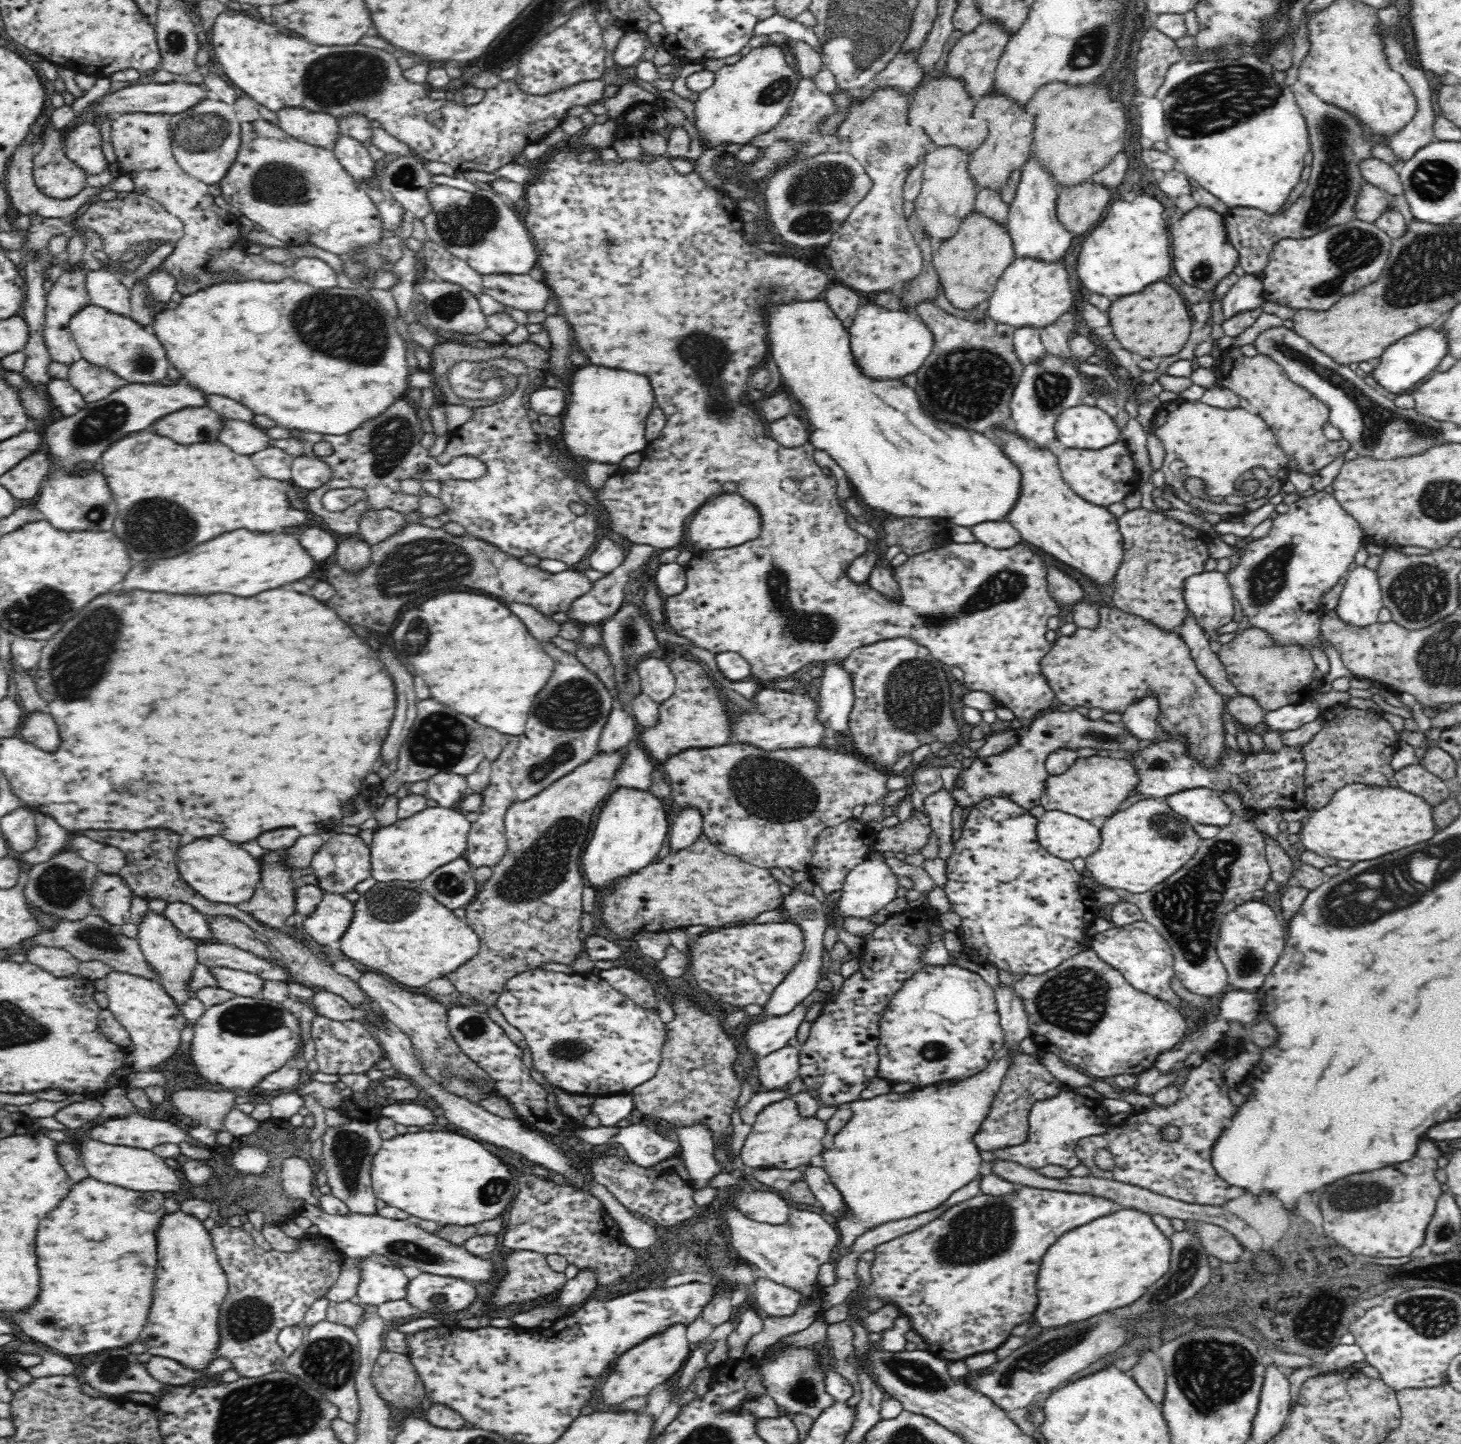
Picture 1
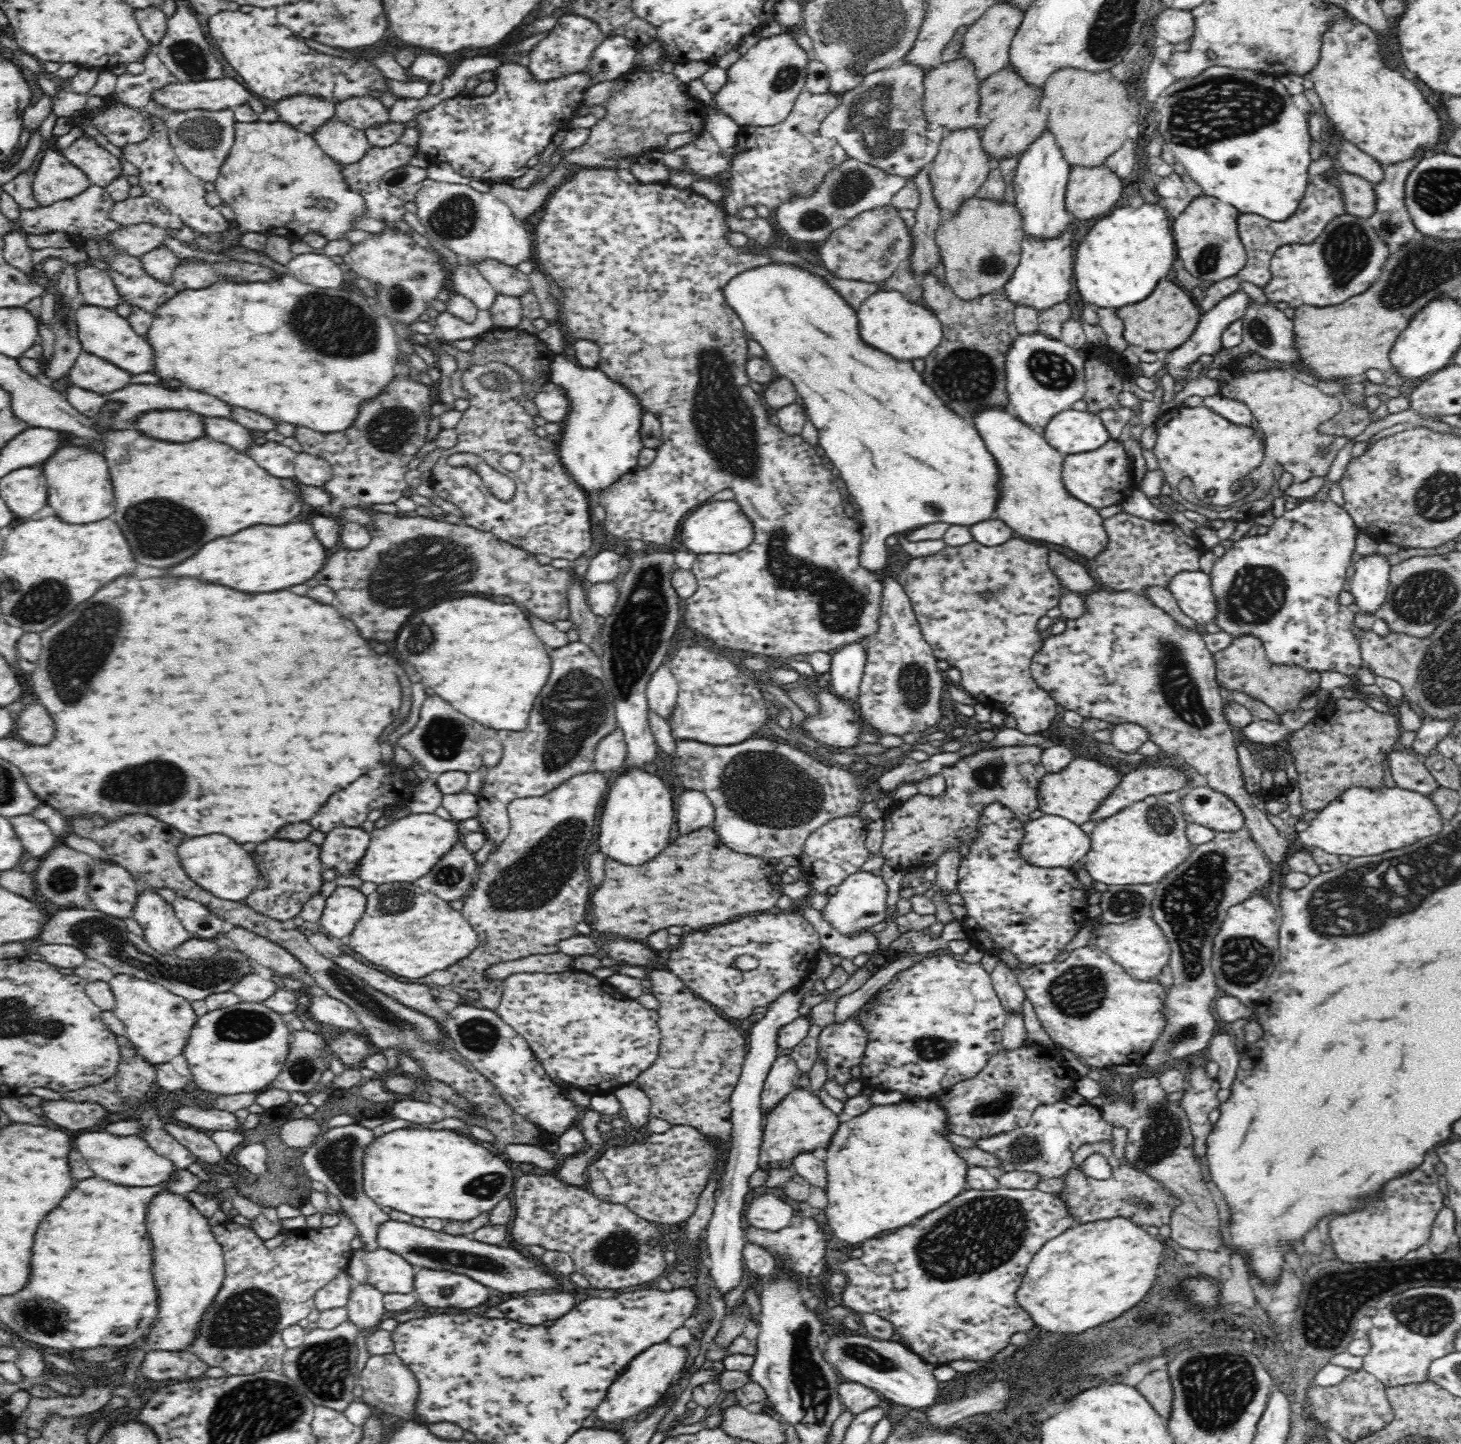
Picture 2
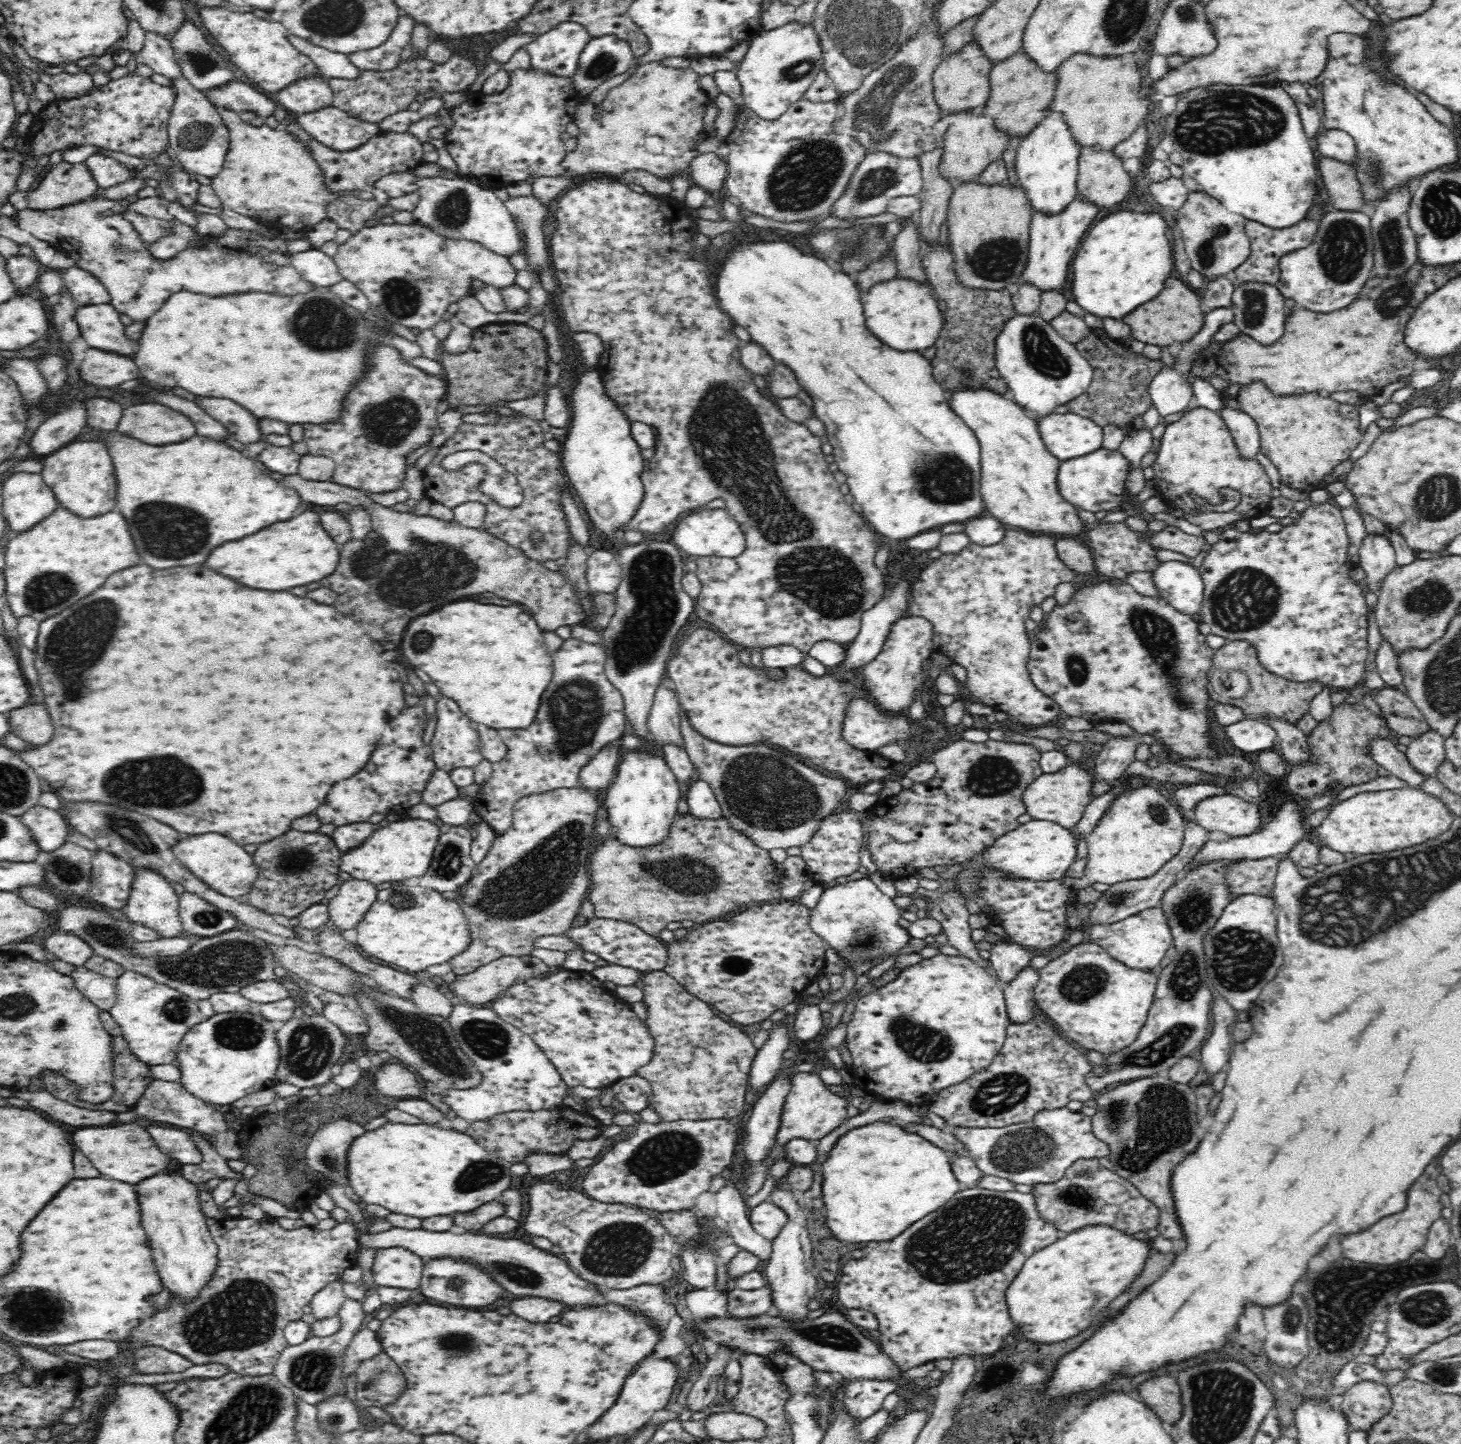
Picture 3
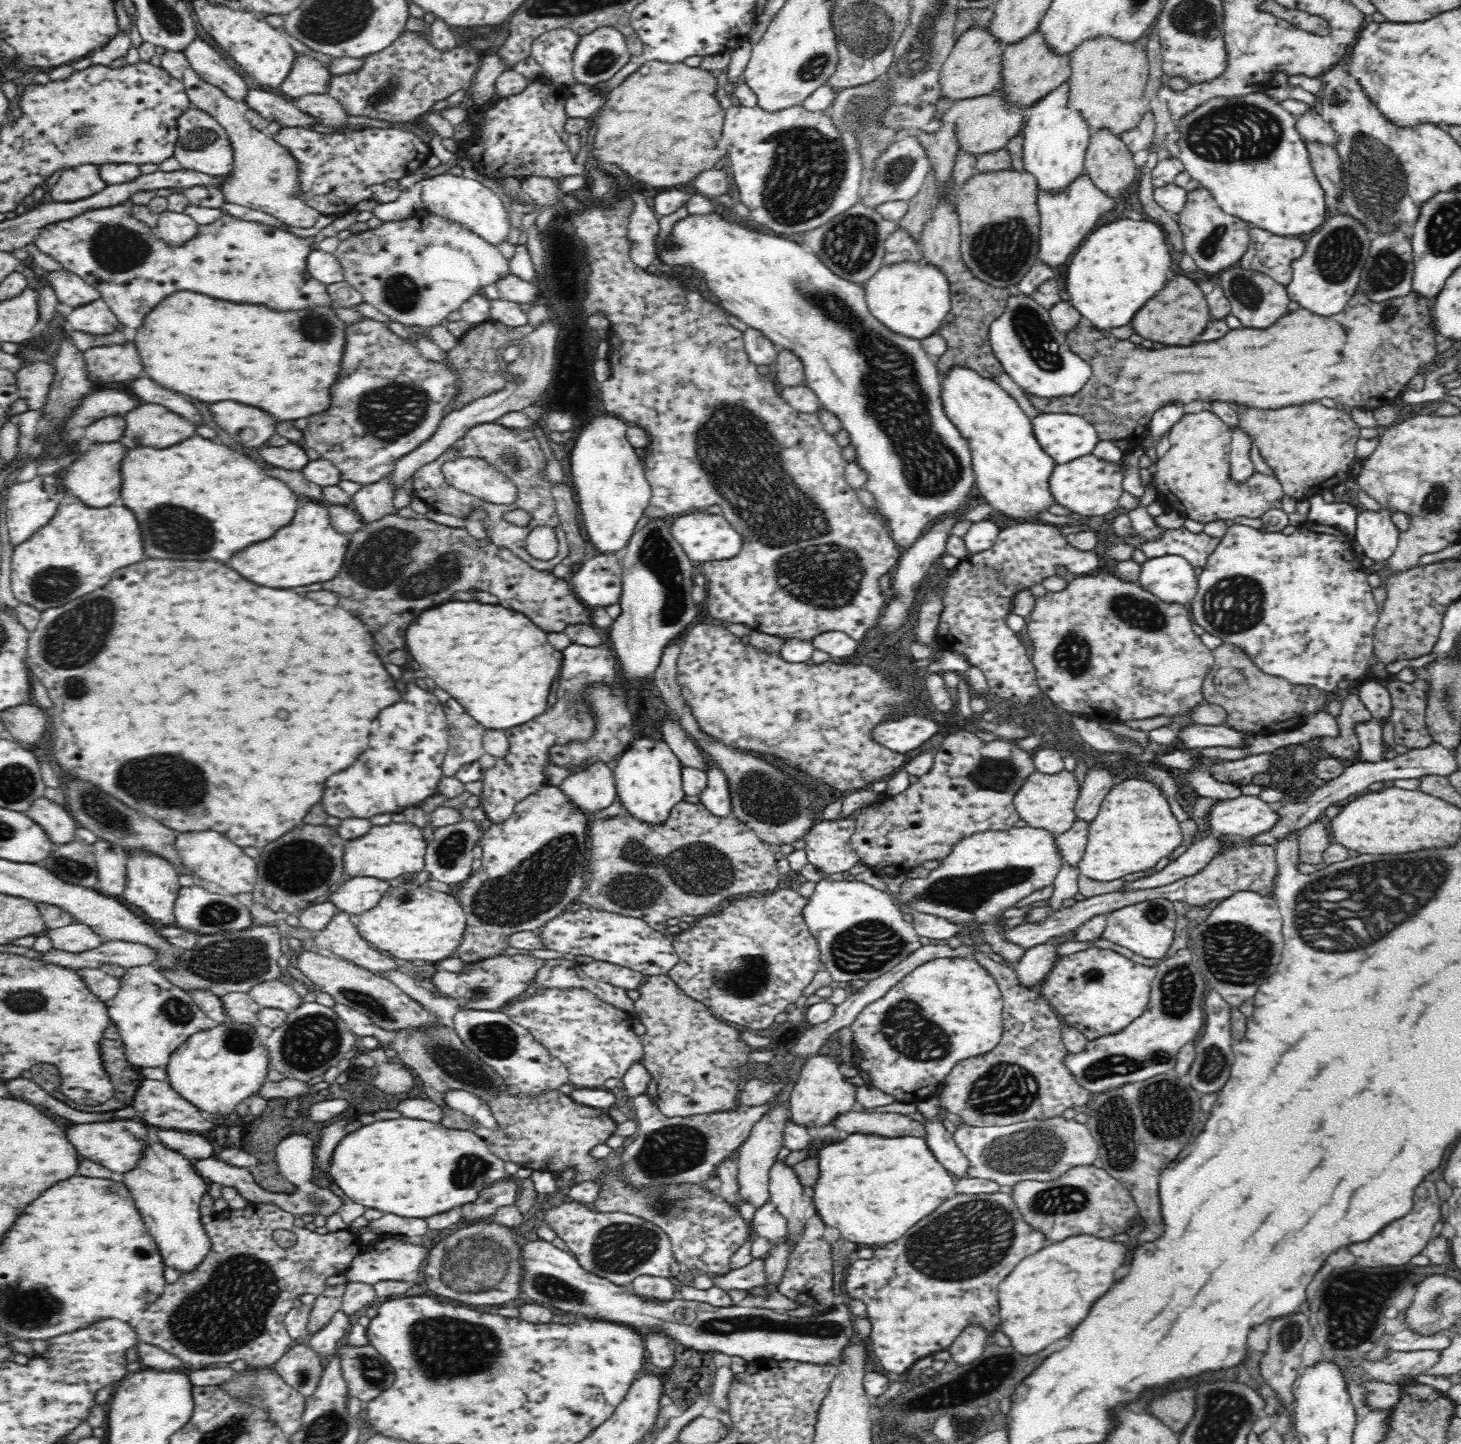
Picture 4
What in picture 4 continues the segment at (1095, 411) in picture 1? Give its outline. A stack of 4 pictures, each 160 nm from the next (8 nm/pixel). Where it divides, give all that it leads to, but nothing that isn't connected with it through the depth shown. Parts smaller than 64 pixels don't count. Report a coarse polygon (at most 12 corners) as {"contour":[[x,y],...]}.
{"contour":[[1042,412],[1031,421],[1057,465],[1092,453],[1095,426],[1080,415]]}

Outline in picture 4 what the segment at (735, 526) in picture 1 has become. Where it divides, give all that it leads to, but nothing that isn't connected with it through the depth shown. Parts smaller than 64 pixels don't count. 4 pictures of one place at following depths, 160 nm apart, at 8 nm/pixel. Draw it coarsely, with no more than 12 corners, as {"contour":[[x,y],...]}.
{"contour":[[720,514],[677,516],[670,531],[690,561],[735,558],[742,536]]}

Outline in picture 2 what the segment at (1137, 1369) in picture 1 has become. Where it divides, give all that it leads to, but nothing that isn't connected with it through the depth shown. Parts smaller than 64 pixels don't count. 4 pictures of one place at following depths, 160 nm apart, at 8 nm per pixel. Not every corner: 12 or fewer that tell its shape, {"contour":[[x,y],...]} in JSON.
{"contour":[[1168,1372],[1146,1374],[1136,1388],[1168,1420],[1172,1404]]}

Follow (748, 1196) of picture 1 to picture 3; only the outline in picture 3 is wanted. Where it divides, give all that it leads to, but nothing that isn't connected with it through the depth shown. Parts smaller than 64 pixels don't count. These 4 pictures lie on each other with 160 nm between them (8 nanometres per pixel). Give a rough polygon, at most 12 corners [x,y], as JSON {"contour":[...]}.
{"contour":[[764,1201],[750,1210],[752,1228],[768,1240],[776,1238],[788,1213]]}

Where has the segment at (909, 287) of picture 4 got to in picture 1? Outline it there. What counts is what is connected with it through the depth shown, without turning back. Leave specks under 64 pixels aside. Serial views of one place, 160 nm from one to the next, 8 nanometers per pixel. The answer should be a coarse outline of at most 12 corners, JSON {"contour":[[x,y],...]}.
{"contour":[[859,306],[847,333],[861,376],[914,374],[932,333],[904,310]]}

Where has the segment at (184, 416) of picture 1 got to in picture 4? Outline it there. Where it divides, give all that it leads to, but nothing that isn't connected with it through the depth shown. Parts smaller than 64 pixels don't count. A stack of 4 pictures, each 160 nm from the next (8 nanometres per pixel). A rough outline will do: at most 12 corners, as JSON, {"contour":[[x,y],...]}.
{"contour":[[160,404],[126,412],[124,446],[168,448],[196,428]]}

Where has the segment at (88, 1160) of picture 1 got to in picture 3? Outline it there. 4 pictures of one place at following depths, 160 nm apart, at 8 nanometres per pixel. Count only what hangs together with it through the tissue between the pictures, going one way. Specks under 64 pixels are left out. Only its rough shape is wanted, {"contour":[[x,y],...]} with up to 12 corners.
{"contour":[[136,1121],[74,1132],[76,1148],[112,1180],[138,1184],[169,1156]]}

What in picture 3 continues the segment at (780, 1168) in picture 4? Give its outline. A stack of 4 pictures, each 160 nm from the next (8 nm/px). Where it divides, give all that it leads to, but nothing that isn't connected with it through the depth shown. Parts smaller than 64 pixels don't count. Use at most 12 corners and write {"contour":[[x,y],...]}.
{"contour":[[779,1183],[788,1222],[763,1277],[778,1316],[807,1320],[817,1277],[808,1214]]}

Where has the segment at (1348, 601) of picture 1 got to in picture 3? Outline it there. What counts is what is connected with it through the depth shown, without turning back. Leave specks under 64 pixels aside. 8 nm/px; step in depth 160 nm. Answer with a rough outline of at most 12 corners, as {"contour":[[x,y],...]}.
{"contour":[[1384,534],[1362,542],[1363,591],[1378,594],[1396,568]]}

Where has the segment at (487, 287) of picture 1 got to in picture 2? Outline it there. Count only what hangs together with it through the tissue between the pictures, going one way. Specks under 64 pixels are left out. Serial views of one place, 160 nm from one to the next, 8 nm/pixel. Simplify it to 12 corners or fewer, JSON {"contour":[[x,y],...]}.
{"contour":[[497,261],[474,265],[498,295],[519,299],[533,291],[530,277]]}

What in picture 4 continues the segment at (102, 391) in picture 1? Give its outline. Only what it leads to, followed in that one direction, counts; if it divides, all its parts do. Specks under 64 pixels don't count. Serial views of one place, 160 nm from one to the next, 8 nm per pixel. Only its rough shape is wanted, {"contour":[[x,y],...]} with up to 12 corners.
{"contour":[[132,344],[83,352],[87,372],[102,382],[140,378]]}

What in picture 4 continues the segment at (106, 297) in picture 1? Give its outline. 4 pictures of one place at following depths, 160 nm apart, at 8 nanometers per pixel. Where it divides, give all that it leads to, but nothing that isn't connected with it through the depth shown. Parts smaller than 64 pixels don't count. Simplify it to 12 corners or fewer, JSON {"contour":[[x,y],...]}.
{"contour":[[70,270],[49,273],[59,302],[73,308],[102,299]]}

